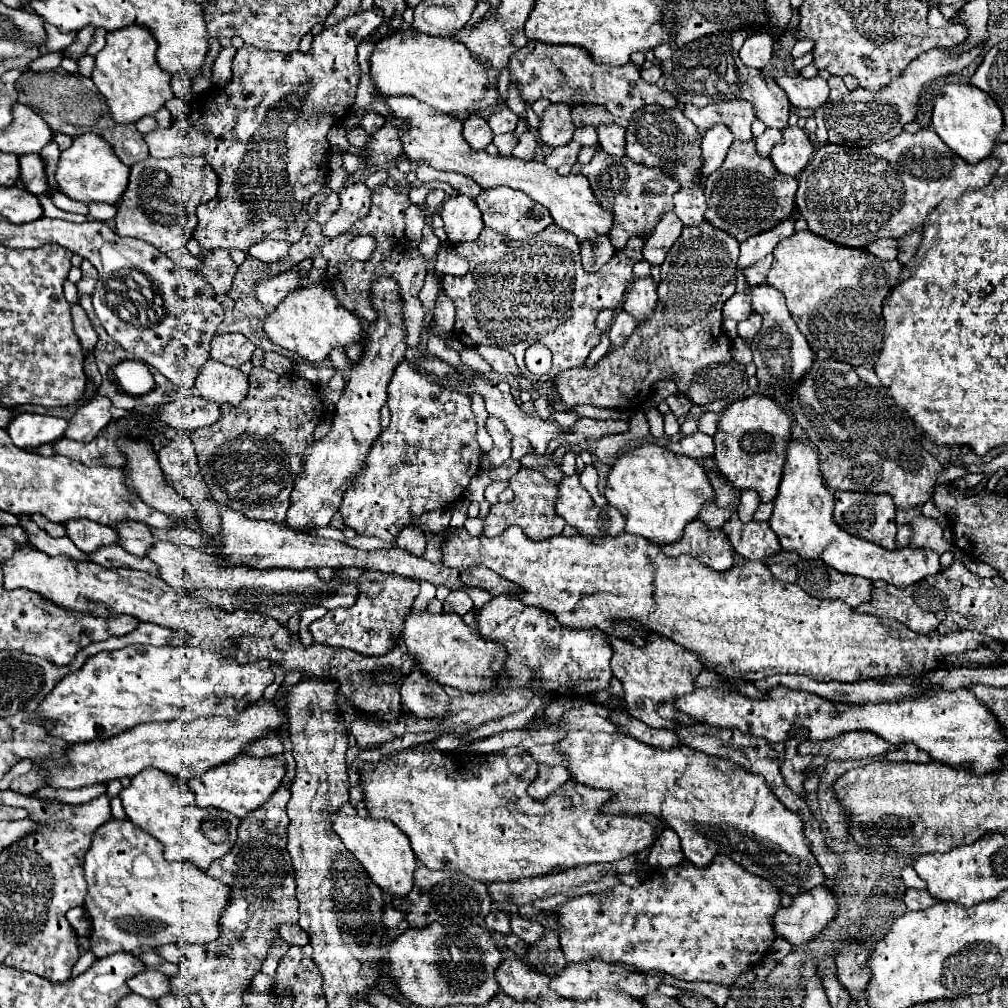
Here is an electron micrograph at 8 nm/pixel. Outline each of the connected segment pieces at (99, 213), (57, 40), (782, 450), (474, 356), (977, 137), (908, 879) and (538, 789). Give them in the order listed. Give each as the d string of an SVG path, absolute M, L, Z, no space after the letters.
M89 203L89 215L99 221L109 221L117 215L117 205L109 203Z
M45 25L45 29L47 29L47 41L43 45L43 51L63 51L75 37L75 33L61 33L53 25Z
M761 393L731 403L719 421L715 433L715 463L717 469L737 487L755 489L761 501L773 501L779 493L781 473L787 459L787 445L791 441L791 419L777 403Z
M465 347L459 355L461 355L463 363L465 363L469 369L473 369L473 371L477 371L477 373L481 373L481 375L489 375L489 373L493 371L493 367L477 353L477 349Z
M951 83L943 87L943 93L935 97L933 105L933 129L943 139L943 143L955 151L967 163L979 163L991 157L993 149L999 145L999 135L1003 133L1003 113L987 93L965 83Z
M905 867L905 869L903 869L903 881L905 881L907 887L917 887L917 889L923 889L923 887L925 887L925 885L921 883L921 879L917 877L917 873L915 873L913 867Z
M539 765L539 773L537 779L533 781L533 785L527 789L527 793L537 799L543 801L547 799L551 793L555 793L565 781L567 781L567 771L563 767L549 767L549 765Z

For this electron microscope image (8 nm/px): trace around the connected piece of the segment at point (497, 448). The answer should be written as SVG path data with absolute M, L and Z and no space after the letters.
M489 417L487 423L487 433L493 437L493 449L487 453L489 461L497 467L503 465L511 457L511 433L509 429L495 417Z

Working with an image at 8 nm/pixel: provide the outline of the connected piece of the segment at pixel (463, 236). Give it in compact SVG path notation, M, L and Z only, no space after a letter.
M467 195L449 197L441 207L441 217L451 243L475 241L485 227L475 201Z

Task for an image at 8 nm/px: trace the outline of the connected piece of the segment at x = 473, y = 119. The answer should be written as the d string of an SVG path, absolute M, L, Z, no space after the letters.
M469 115L463 121L463 137L467 139L467 143L473 149L485 149L491 143L493 133L491 133L491 127L487 125L485 119L481 119L477 115Z

